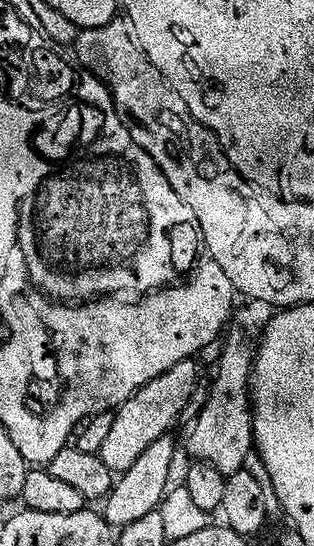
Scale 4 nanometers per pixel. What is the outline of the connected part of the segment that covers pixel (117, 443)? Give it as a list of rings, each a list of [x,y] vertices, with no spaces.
[[[187,359],[174,369],[162,373],[162,377],[154,377],[150,385],[138,389],[114,412],[114,425],[111,426],[111,432],[106,441],[103,442],[99,453],[108,469],[113,473],[123,473],[134,469],[134,464],[154,441],[165,438],[169,434],[168,430],[179,421],[184,415],[184,410],[192,403],[192,398],[196,395],[196,382],[200,375],[196,372],[196,359]]]

